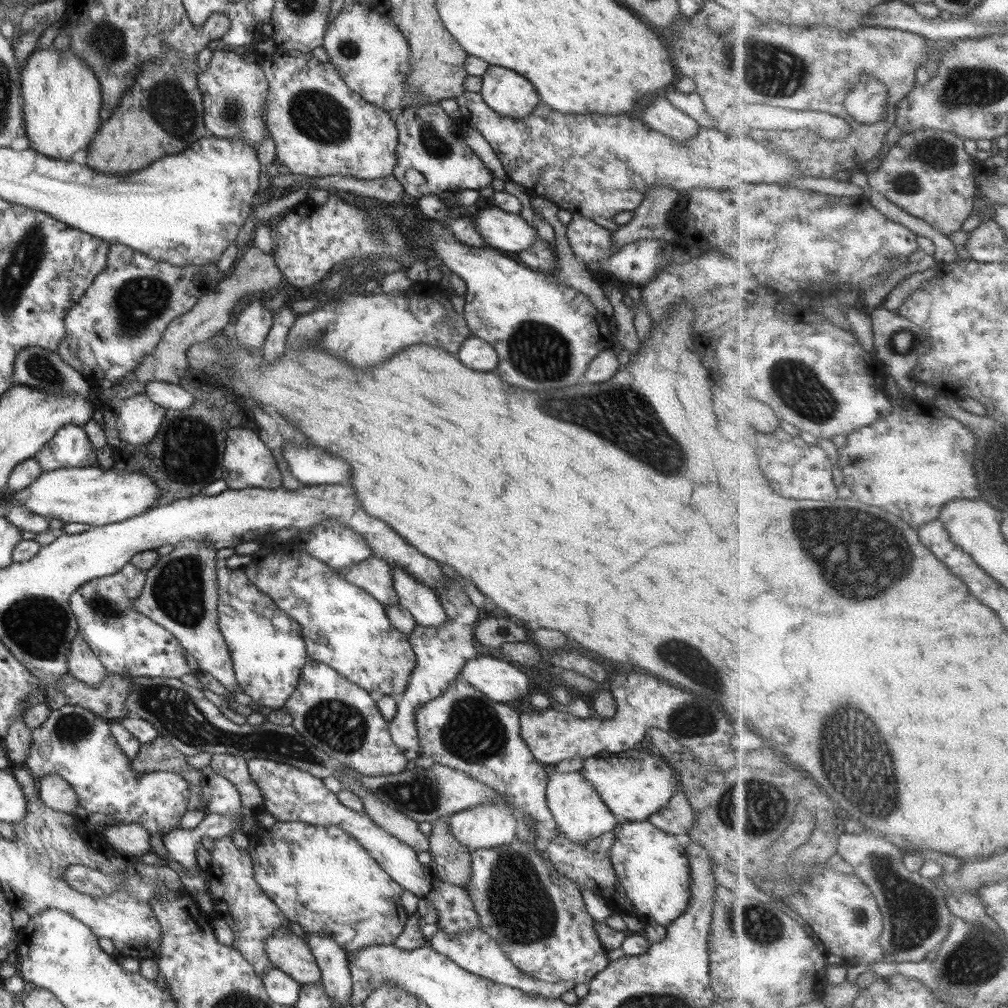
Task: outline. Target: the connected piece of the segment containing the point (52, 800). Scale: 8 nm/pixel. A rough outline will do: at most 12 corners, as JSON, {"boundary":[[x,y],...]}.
{"boundary":[[54,773],[42,777],[38,796],[49,808],[73,814],[76,791]]}

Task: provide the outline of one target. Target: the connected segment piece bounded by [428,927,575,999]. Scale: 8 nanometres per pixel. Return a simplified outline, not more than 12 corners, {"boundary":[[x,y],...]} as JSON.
{"boundary":[[481,927],[438,929],[428,946],[460,968],[547,999],[572,981],[522,973]]}

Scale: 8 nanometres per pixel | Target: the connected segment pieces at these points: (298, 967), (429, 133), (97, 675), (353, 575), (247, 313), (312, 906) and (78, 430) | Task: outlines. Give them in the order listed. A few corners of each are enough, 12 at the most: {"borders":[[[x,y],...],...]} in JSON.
{"borders":[[[278,928],[264,948],[272,966],[301,985],[321,982],[310,947]],[[439,103],[402,110],[393,175],[415,198],[494,174]],[[84,637],[72,639],[68,673],[98,687],[108,675]],[[372,556],[338,570],[378,602],[399,604],[392,566]],[[263,299],[236,318],[236,337],[246,349],[261,349],[274,313]],[[340,826],[249,838],[254,879],[347,955],[394,944],[403,888]],[[64,425],[34,455],[43,471],[96,467],[83,426]]]}

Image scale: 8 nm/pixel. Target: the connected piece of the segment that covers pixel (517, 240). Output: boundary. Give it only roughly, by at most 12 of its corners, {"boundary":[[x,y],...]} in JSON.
{"boundary":[[497,207],[473,224],[488,245],[519,253],[536,240],[526,220]]}

